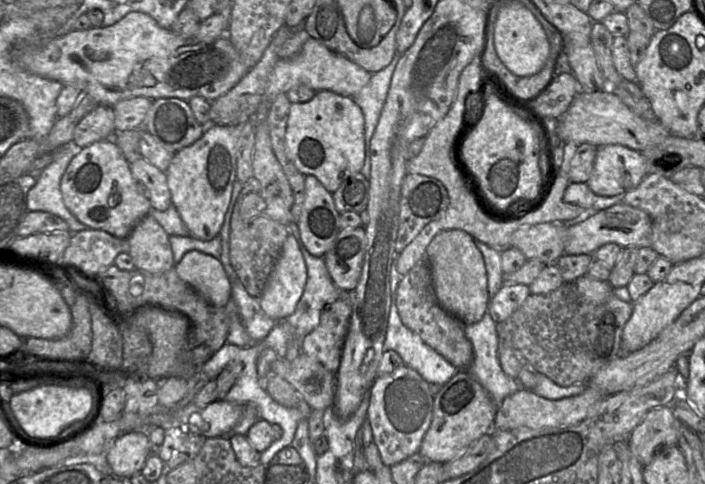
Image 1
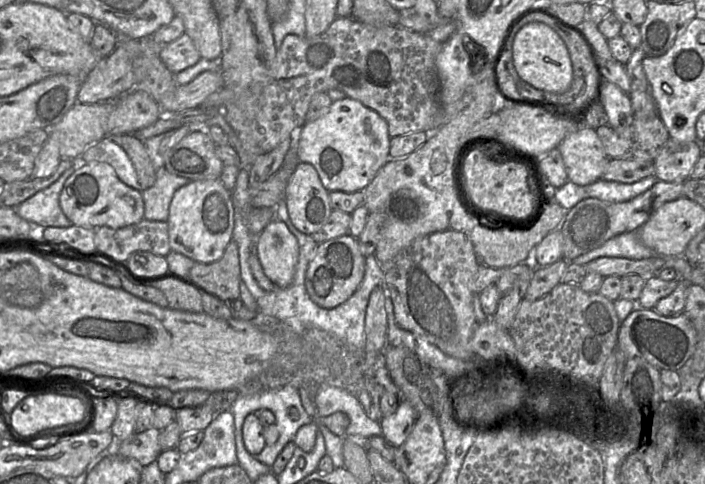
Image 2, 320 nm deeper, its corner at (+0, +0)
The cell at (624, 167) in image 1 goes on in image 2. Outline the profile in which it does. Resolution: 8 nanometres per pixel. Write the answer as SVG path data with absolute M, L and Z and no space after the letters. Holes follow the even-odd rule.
M580 126L569 133L557 148L569 181L585 186L602 179L610 159L594 128Z

